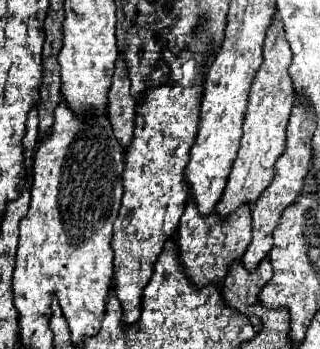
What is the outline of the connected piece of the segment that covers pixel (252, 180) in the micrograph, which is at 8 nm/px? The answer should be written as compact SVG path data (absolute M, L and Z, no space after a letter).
M273 18L271 26L267 30L265 46L263 46L263 64L253 80L251 94L249 94L247 114L245 114L245 122L243 122L241 148L239 148L237 160L233 162L233 170L229 174L223 198L219 200L219 204L215 208L215 210L219 210L221 216L231 214L243 202L253 204L273 178L273 164L285 150L285 128L287 128L287 122L291 116L293 94L295 94L291 76L287 72L289 62L291 62L291 50L285 40L283 22Z

